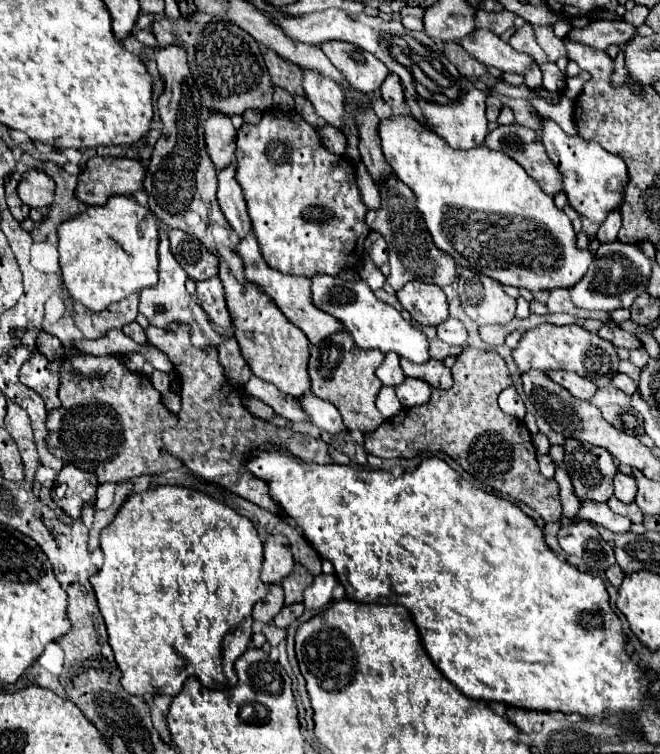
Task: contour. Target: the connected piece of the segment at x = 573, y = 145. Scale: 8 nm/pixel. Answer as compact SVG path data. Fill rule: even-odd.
M542 118L542 142L548 156L558 166L564 178L564 194L568 196L570 206L582 216L596 224L602 224L608 218L608 212L620 210L624 202L624 184L628 182L628 170L620 156L600 148L596 142L586 142L580 136L568 136L558 124L548 118Z

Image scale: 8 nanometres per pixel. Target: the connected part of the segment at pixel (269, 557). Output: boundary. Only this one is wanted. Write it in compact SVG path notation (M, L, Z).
M268 536L264 542L264 566L262 566L262 582L282 584L286 576L294 570L294 560L290 554L288 540L284 536Z

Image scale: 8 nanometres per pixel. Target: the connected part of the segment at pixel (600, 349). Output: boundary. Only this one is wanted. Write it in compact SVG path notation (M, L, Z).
M540 324L534 330L522 334L522 340L516 350L512 350L514 362L522 372L528 370L572 370L588 380L592 380L598 388L606 388L612 384L612 376L618 374L618 354L612 344L602 340L598 334L584 330L578 324Z

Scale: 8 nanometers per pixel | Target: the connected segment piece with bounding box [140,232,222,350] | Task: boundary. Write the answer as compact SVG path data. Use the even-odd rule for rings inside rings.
M160 232L160 246L158 246L158 258L160 258L160 280L154 288L144 288L140 292L140 314L148 318L148 322L156 328L168 330L174 326L186 326L190 332L190 340L194 348L218 348L222 344L222 336L218 334L212 320L208 320L208 314L194 302L194 298L186 292L186 272L180 268L176 258L172 256L168 248L168 234Z

